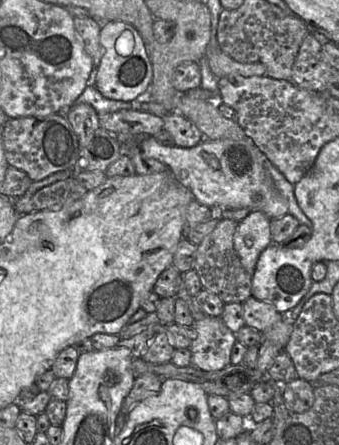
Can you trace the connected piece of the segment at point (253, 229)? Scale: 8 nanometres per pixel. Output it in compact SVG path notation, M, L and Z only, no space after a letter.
M252 211L237 222L234 249L244 269L253 275L262 251L272 243L270 221L263 212Z

